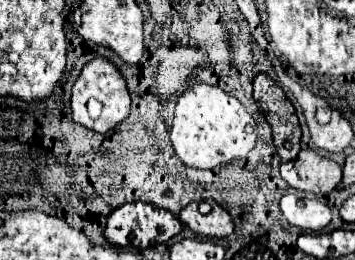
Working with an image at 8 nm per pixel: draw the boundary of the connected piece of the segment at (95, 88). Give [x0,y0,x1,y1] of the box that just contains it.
[71,56,131,132]

